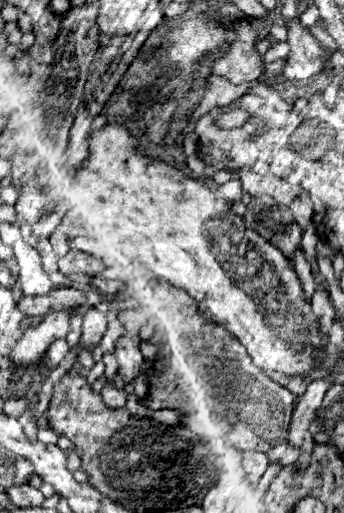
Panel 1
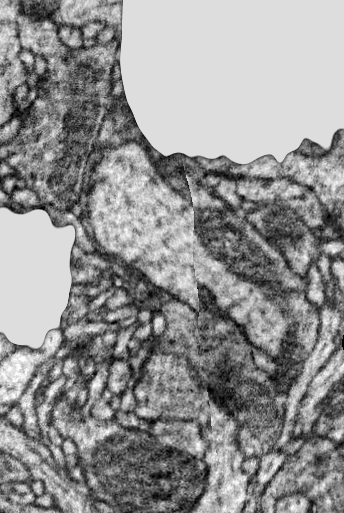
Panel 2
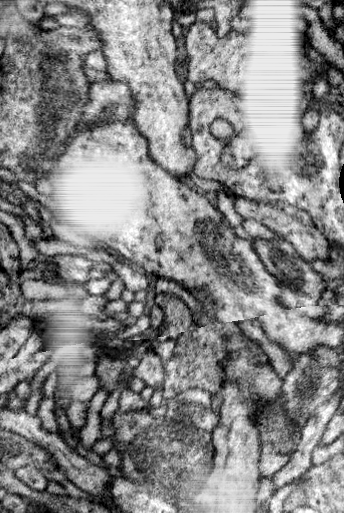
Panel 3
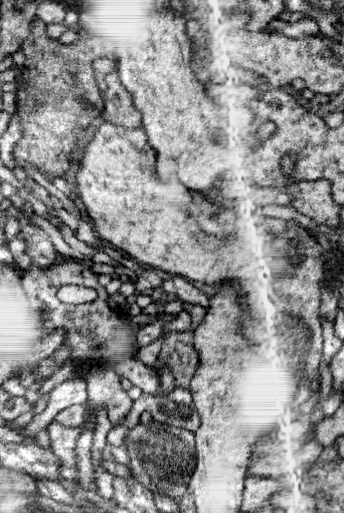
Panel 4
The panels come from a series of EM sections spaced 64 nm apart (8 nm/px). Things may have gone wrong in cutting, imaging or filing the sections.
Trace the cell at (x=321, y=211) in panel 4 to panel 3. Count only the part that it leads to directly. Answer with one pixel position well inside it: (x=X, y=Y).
(x=300, y=230)

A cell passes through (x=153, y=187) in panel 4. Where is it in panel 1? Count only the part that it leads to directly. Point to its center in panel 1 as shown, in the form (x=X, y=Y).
(x=182, y=233)

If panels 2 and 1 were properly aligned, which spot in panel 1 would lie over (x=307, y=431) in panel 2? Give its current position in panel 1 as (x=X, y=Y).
(x=310, y=432)

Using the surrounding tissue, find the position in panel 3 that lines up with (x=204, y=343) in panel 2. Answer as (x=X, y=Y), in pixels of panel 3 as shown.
(x=225, y=356)

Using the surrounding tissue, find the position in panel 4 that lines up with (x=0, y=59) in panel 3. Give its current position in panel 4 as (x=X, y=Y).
(x=22, y=68)

